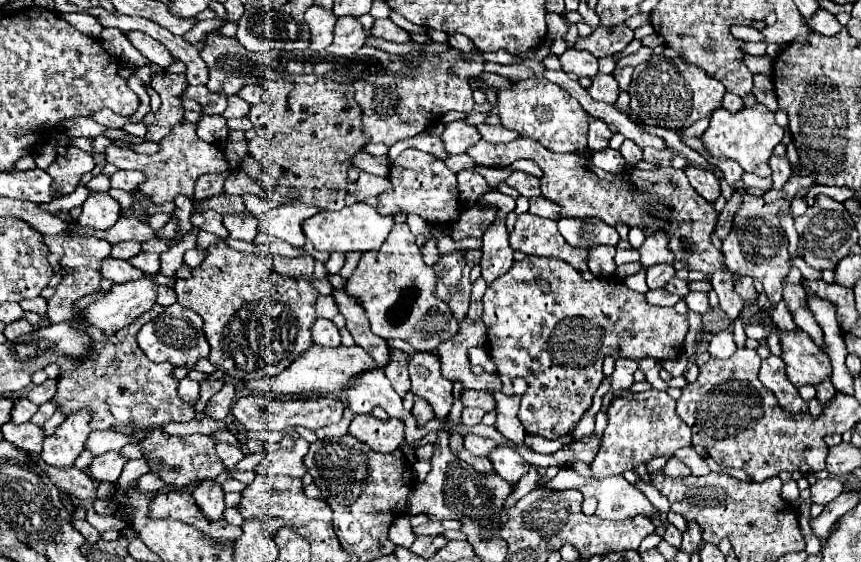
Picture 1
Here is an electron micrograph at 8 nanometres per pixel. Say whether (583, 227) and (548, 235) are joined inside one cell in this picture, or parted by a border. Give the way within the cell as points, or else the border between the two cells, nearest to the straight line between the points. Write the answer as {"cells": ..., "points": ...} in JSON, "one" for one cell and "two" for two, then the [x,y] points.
{"cells":"two","points":[[557,221],[557,227],[560,231],[560,234],[562,234],[564,240],[566,240],[566,242],[570,246],[579,249],[586,249],[589,251]]}

